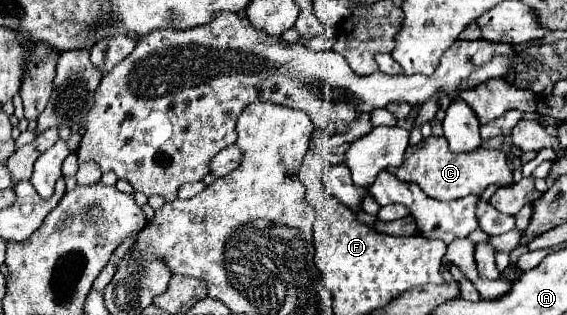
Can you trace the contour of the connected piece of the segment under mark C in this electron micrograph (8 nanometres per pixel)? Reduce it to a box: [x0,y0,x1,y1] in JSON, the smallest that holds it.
[394,137,512,201]

